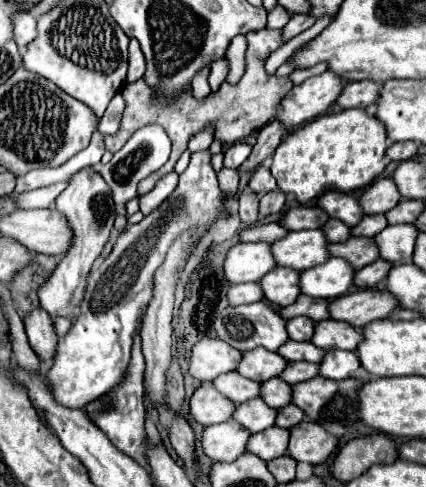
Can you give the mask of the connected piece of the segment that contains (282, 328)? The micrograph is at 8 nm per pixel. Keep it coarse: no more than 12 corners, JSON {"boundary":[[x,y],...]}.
{"boundary":[[265,302],[229,306],[217,336],[241,352],[275,352],[289,340],[285,318]]}

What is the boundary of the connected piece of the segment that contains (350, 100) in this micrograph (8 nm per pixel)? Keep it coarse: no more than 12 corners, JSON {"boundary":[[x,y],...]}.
{"boundary":[[349,82],[335,104],[367,108],[375,104],[381,82]]}

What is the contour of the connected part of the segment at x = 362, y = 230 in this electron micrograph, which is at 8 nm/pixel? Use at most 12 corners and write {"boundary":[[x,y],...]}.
{"boundary":[[385,214],[365,216],[353,236],[377,236],[387,226]]}

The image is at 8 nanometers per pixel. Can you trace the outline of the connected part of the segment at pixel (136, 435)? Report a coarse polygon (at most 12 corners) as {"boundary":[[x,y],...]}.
{"boundary":[[141,338],[129,380],[85,410],[109,440],[145,466]]}

